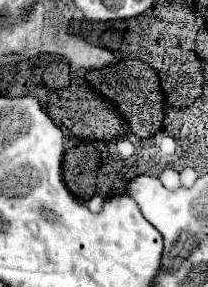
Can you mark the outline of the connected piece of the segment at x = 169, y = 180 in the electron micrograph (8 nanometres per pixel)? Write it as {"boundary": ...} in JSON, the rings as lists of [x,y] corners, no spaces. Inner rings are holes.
{"boundary":[[[165,169],[159,179],[167,189],[177,189],[179,187],[179,171],[175,171],[175,169]]]}

